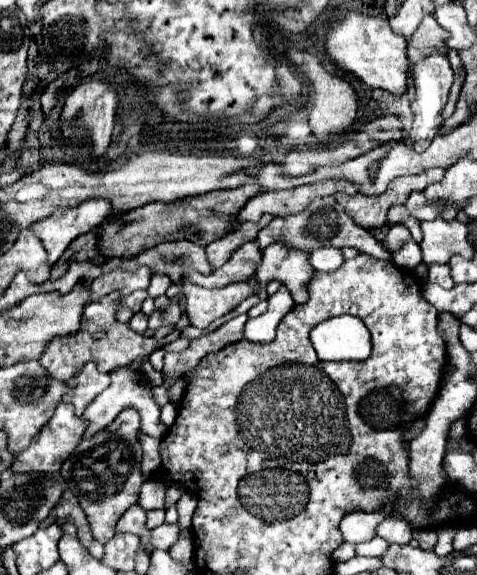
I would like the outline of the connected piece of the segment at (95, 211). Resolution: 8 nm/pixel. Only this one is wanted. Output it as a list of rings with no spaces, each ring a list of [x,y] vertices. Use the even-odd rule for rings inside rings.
[[[87,200],[77,208],[55,212],[51,218],[37,222],[31,228],[49,254],[47,262],[55,264],[75,238],[101,226],[107,214],[111,214],[111,204],[107,200]]]

